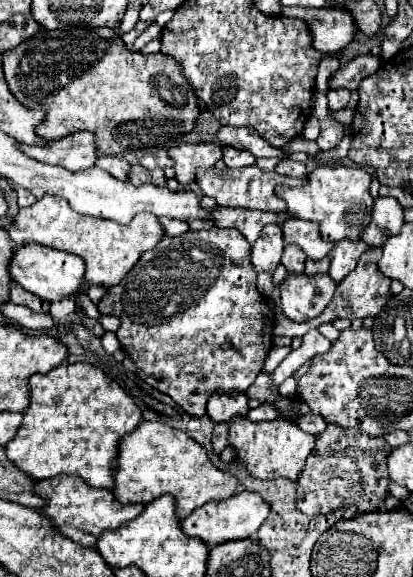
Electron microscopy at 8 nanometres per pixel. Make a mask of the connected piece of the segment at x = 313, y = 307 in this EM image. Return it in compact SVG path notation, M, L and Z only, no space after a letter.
M292 274L280 282L282 312L294 322L308 322L324 312L336 284L328 274Z

